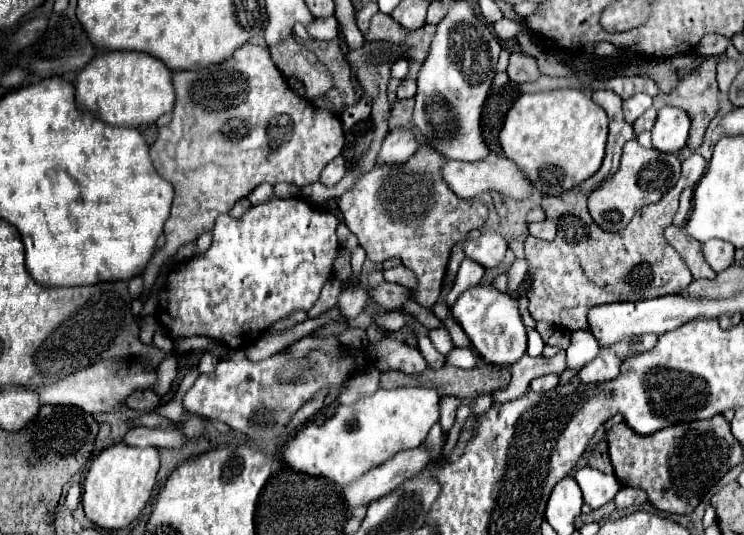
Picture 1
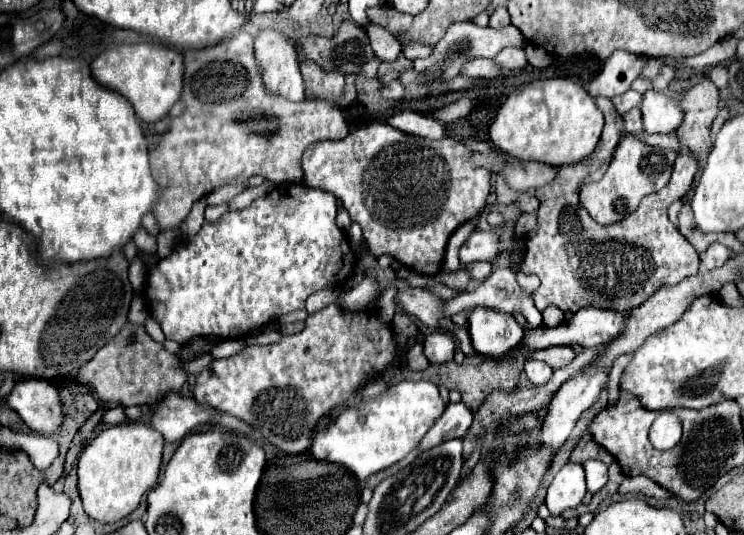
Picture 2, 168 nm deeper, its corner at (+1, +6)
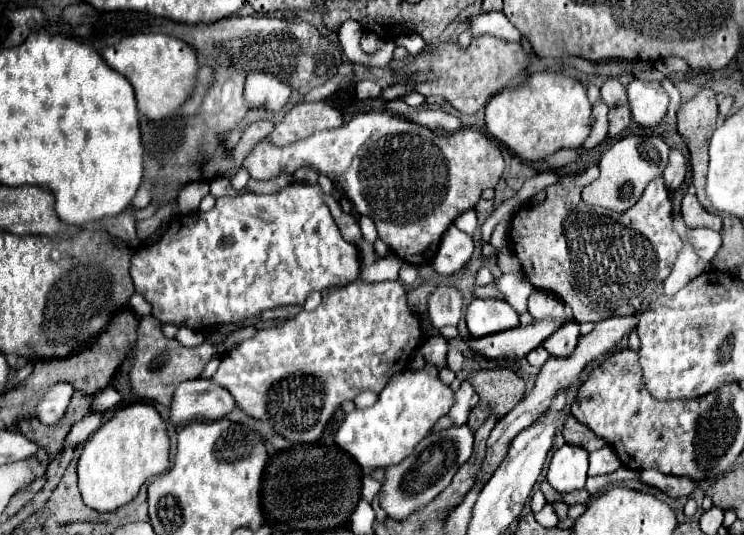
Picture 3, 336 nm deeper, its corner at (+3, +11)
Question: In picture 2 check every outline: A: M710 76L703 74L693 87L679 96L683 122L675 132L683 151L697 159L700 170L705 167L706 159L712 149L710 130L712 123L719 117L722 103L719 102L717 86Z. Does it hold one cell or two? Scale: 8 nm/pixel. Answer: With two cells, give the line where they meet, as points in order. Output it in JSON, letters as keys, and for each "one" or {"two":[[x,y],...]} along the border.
{"A":"one"}

